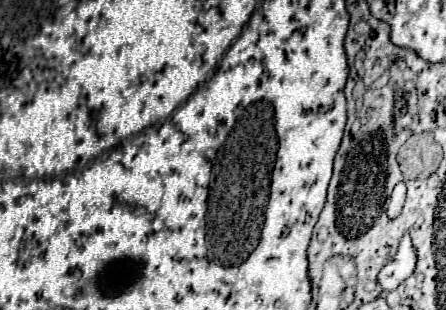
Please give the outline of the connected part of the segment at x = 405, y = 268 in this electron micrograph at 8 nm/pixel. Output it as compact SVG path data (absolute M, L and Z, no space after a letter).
M406 238L406 242L402 240L394 258L378 274L378 282L384 288L384 294L398 288L416 270L416 262L418 262L418 256L412 240L410 238Z

